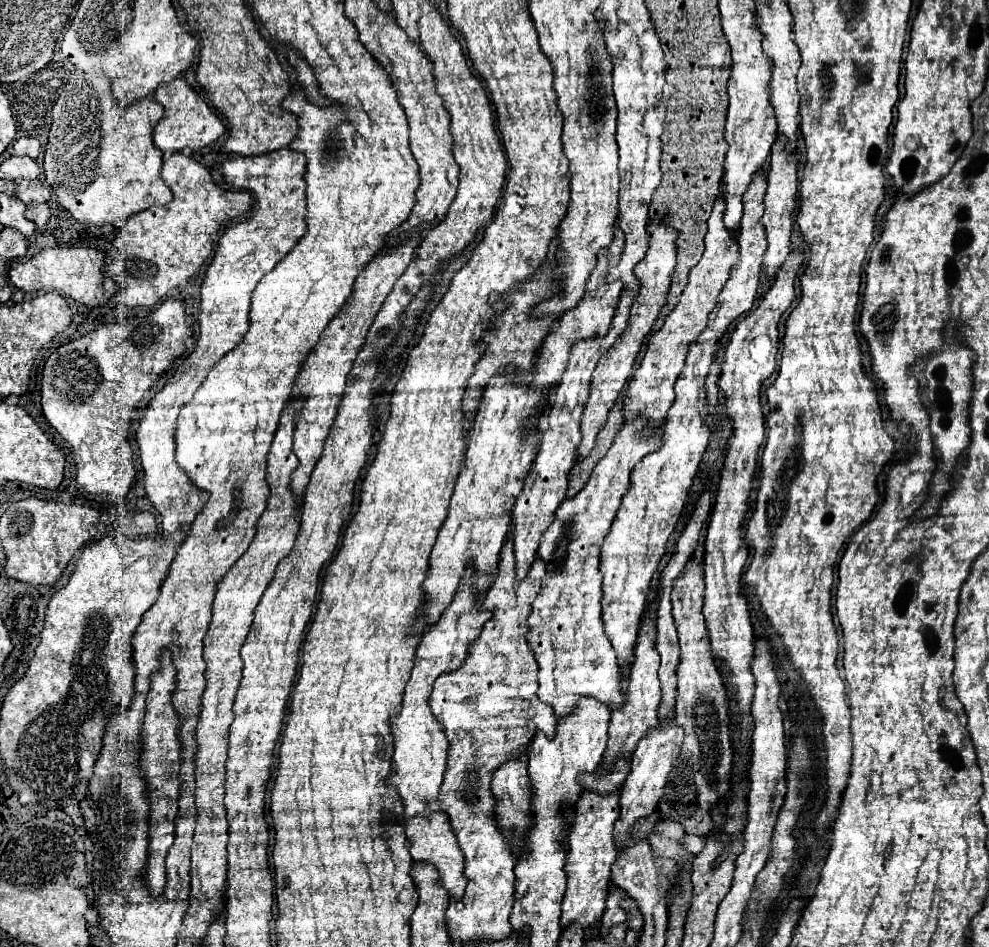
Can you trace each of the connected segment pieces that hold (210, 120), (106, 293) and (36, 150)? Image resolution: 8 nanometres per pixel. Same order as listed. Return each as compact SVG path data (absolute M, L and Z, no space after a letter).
M182 76L172 82L160 84L154 92L154 98L164 106L164 116L154 126L154 144L166 154L180 152L184 148L196 152L226 132L226 124L222 122L218 112L208 106L202 94L198 94Z
M44 248L30 260L14 260L10 264L10 282L26 294L58 292L84 306L102 306L114 295L117 284L102 272L104 254L94 248Z
M30 136L18 138L18 140L12 144L12 154L38 158L38 154L40 154L40 142L38 142L36 138L30 138Z

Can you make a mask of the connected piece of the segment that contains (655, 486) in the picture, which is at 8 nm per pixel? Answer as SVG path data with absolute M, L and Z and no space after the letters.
M758 172L758 176L754 176L750 188L746 190L746 194L742 196L744 202L744 218L740 224L740 234L738 234L738 246L740 246L740 254L738 254L738 262L736 266L730 270L730 278L726 282L726 286L722 288L716 308L710 314L708 326L702 332L702 336L696 340L696 344L690 346L688 358L686 358L686 366L682 370L682 374L676 380L676 400L672 404L672 408L668 410L668 418L666 418L666 440L662 444L662 448L658 448L656 452L646 454L632 472L632 486L630 492L622 498L622 506L618 510L618 516L606 536L606 544L602 544L602 552L600 552L600 572L602 572L602 590L604 590L604 598L602 598L602 618L604 618L604 626L606 626L606 636L610 638L610 642L616 642L616 658L618 658L618 666L620 670L626 670L632 660L634 660L634 642L636 642L636 634L638 634L638 624L646 606L646 596L650 592L650 582L654 578L654 572L660 566L662 556L666 554L666 544L678 524L678 516L682 514L682 508L688 500L688 492L690 486L694 482L694 476L700 468L700 460L704 456L704 450L708 446L710 440L710 422L708 422L708 400L706 400L706 378L712 370L712 362L714 356L720 348L720 340L726 336L728 326L738 320L740 316L744 316L756 298L756 290L758 290L758 282L760 282L760 264L762 264L762 252L766 250L766 232L760 224L762 218L762 196L766 192L766 176L764 172Z

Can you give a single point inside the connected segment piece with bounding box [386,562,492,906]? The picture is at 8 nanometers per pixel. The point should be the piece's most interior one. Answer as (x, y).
(420, 747)

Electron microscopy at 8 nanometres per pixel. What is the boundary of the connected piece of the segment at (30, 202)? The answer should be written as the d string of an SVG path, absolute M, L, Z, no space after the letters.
M44 180L40 184L18 184L16 196L24 200L26 206L34 206L40 202L48 202L48 198L52 196L52 188Z

